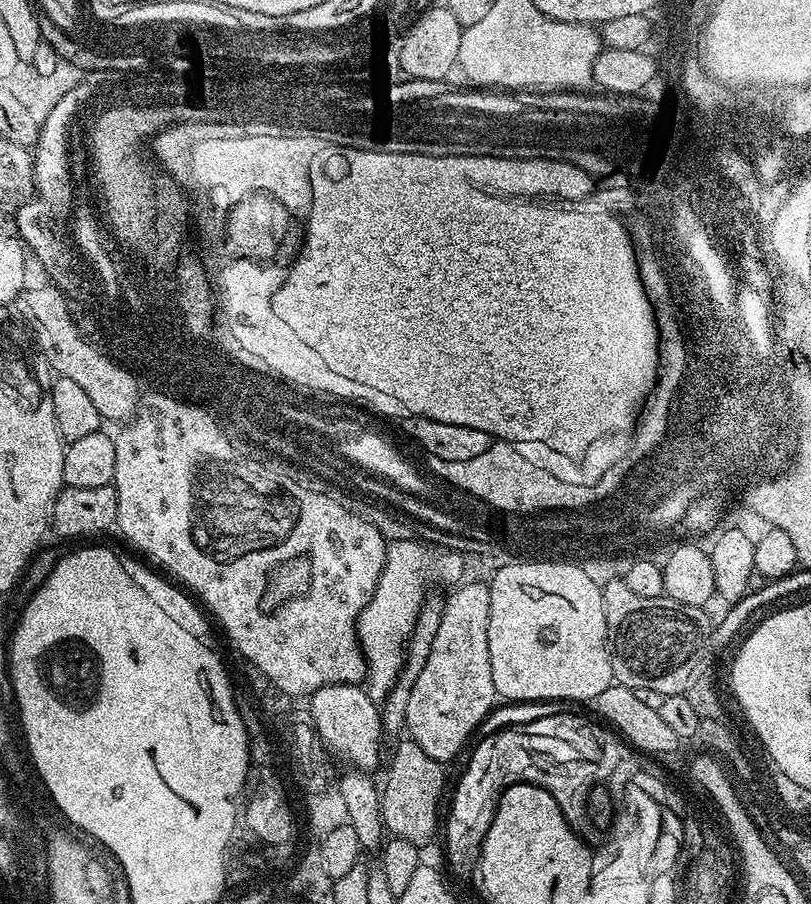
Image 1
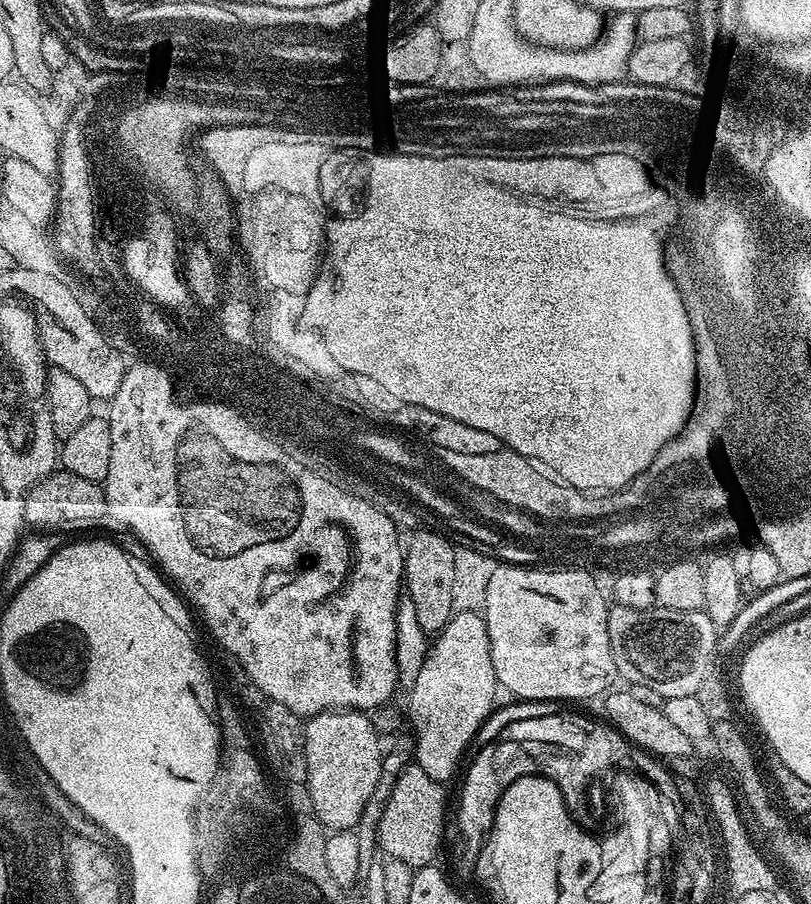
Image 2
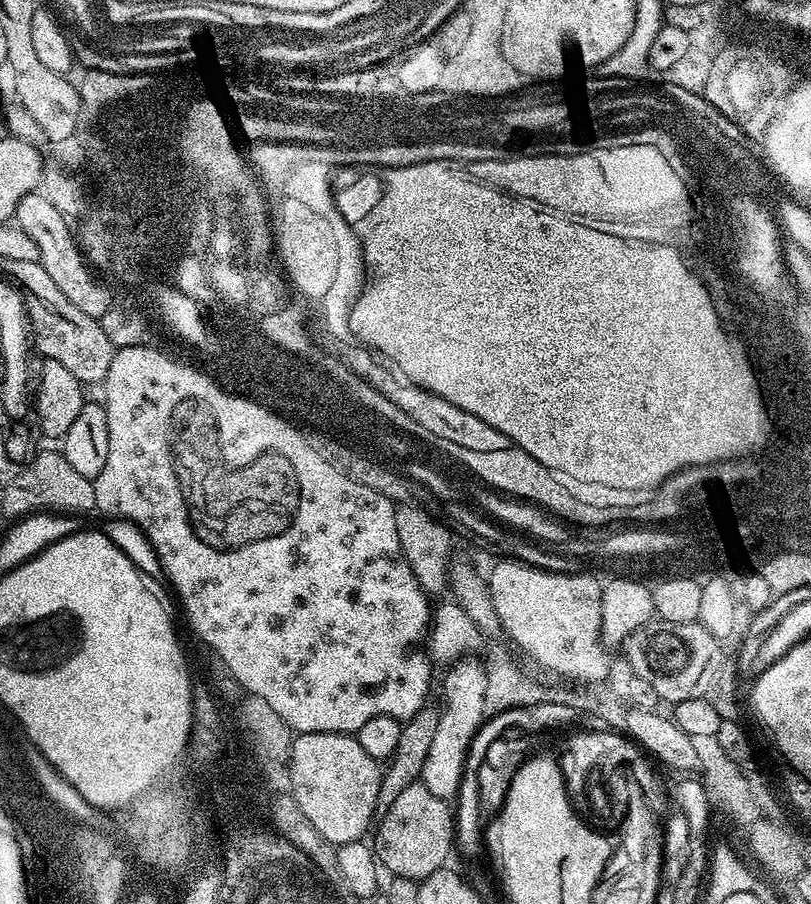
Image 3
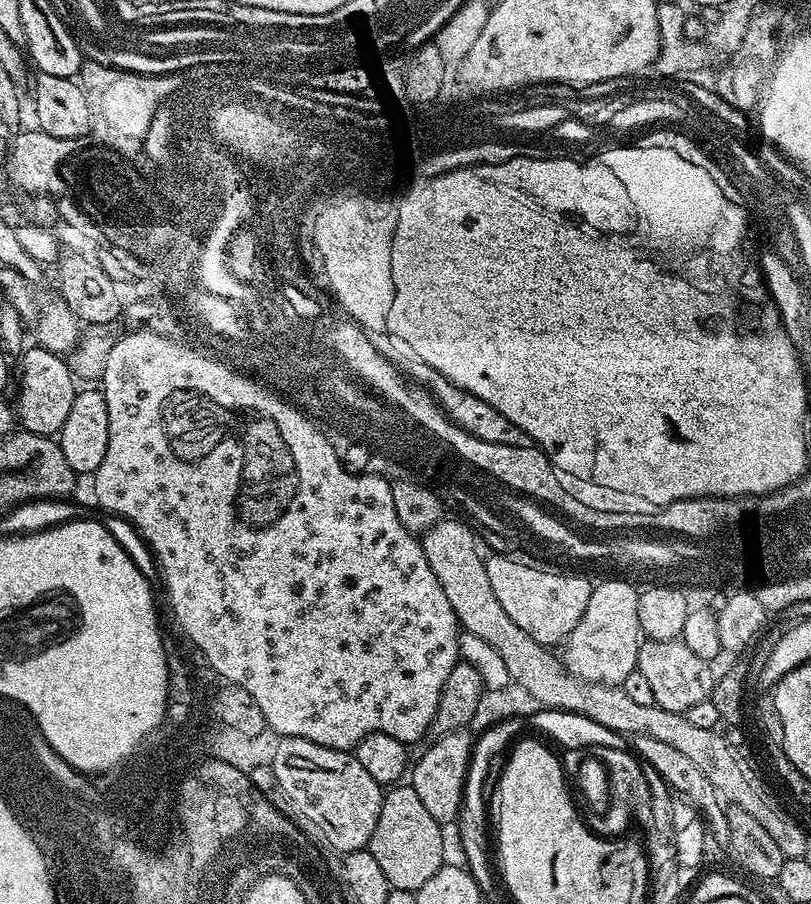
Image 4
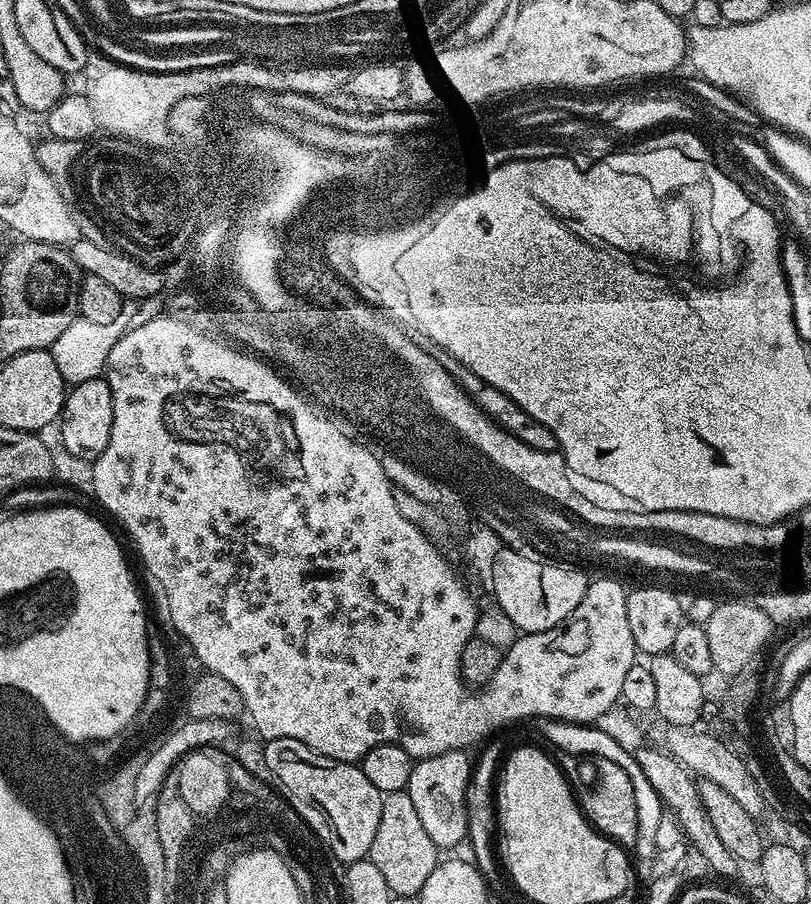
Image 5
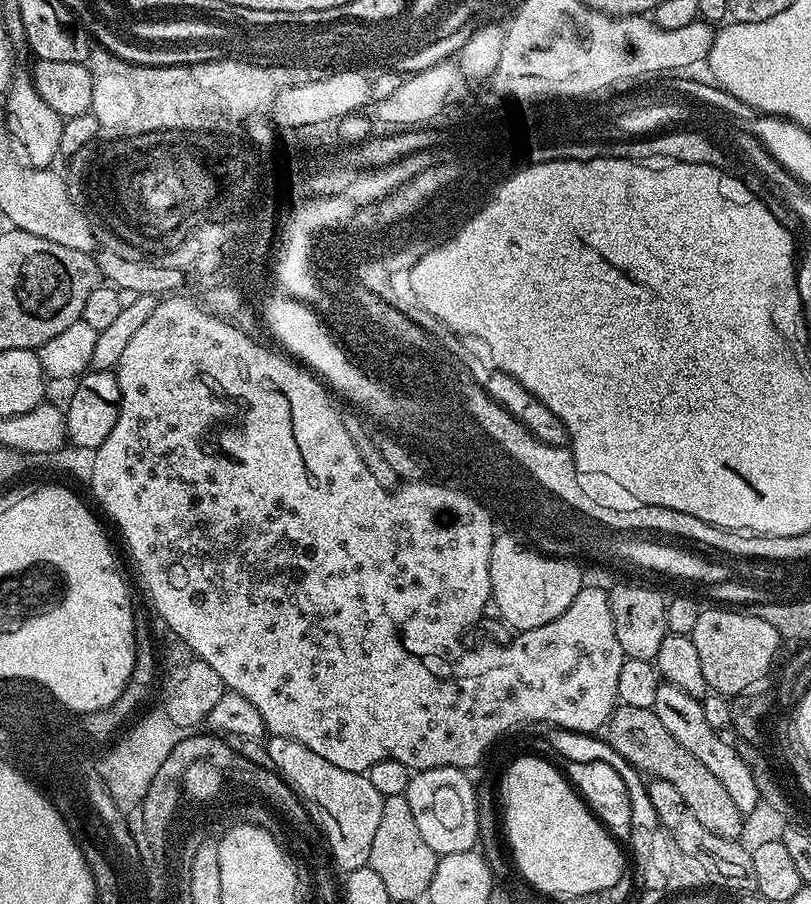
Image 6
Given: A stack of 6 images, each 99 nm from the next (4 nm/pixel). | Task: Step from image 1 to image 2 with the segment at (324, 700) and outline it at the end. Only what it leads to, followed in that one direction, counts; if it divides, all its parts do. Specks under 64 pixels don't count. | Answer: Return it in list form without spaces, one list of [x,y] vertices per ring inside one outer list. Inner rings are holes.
[[[337,710],[334,712],[319,712],[316,716],[307,717],[304,725],[304,749],[306,750],[306,766],[308,779],[306,781],[312,803],[311,811],[324,828],[328,830],[355,829],[366,809],[374,788],[382,776],[385,753],[380,750],[381,737],[372,724],[371,715],[355,710]]]

